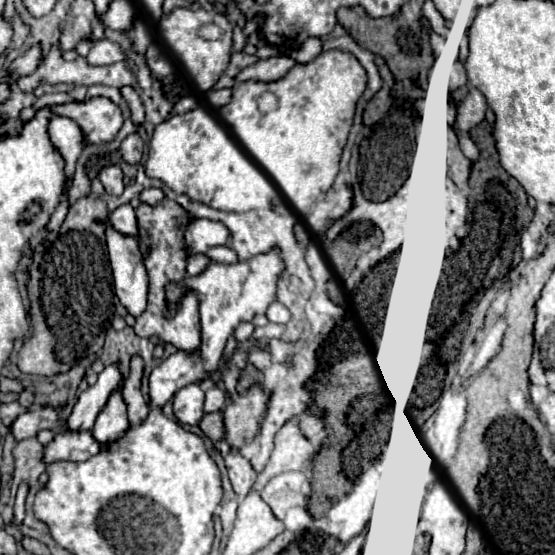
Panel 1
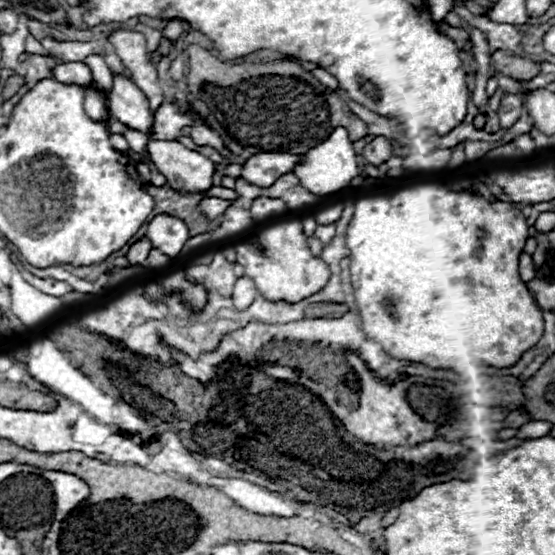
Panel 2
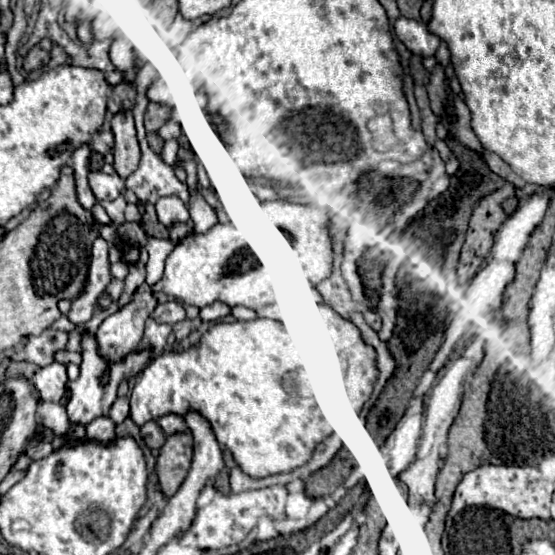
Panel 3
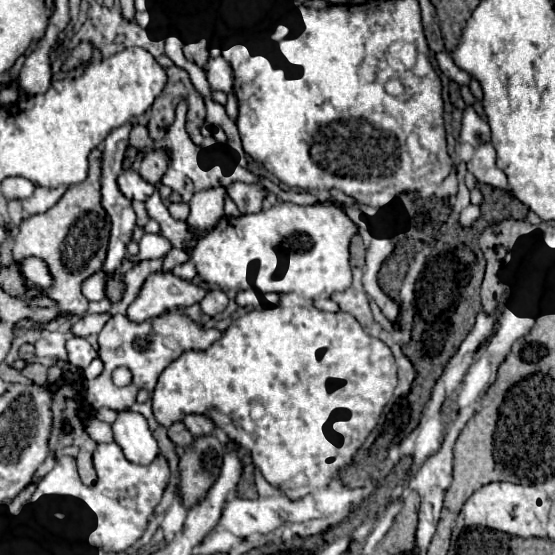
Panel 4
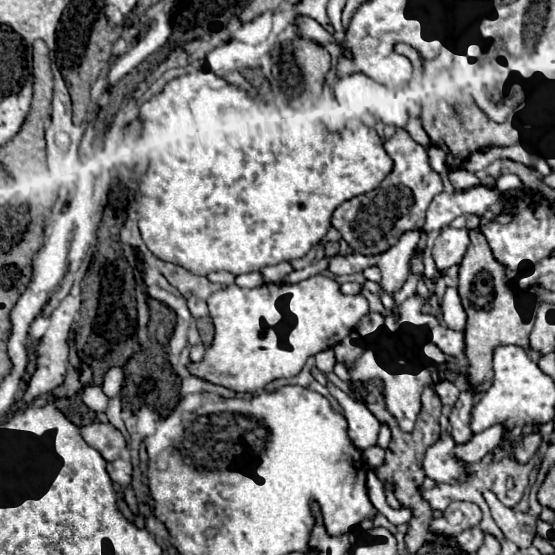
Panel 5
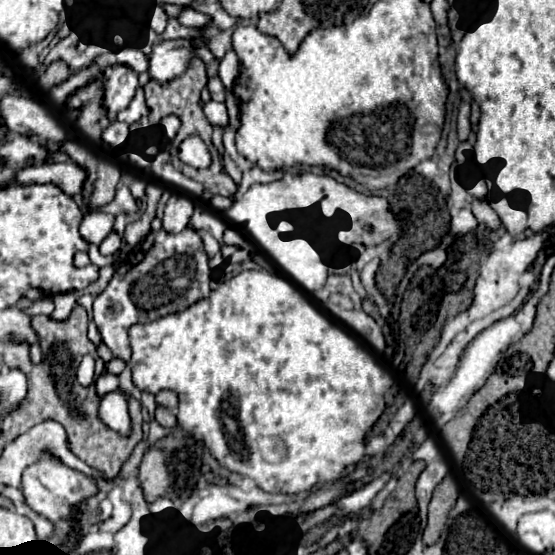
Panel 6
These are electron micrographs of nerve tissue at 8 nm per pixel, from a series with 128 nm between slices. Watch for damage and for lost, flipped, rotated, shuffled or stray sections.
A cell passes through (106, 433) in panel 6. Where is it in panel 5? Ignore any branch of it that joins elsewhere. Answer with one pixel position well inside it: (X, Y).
(452, 121)

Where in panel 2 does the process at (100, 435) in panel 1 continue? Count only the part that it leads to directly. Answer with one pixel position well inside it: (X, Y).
(187, 172)

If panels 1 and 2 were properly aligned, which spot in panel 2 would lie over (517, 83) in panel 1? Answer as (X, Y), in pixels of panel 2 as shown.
(517, 498)

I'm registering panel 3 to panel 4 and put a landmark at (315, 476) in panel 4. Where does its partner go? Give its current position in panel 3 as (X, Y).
(290, 477)

